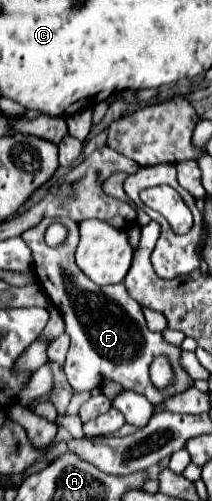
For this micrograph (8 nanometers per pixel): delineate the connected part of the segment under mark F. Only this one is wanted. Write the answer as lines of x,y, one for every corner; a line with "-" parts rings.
44,218
38,226
32,230
26,230
22,234
22,240
28,244
28,248
34,254
34,270
36,276
40,278
40,286
48,294
48,298
54,302
54,306
62,312
64,322
66,322
66,332
70,334
70,350
68,350
68,364
64,364
66,378
70,386
76,392
90,392
98,388
102,382
120,382
124,390
138,392
146,396
152,406
162,404
168,396
168,390
154,390
150,376
148,376
148,366
150,362
160,356
168,354
172,360
172,368
176,370
176,384
178,394
190,390
194,386
194,380
186,374
182,366
176,368
176,362
180,362
180,346
168,344
162,334
156,334
148,330
144,314
140,304
128,294
126,286
122,284
112,284
112,286
98,286
88,280
88,276
78,270
74,262
74,252
78,246
78,224
68,220
68,242
60,246
60,250
50,250
50,246
44,242
44,230
54,222
56,218

